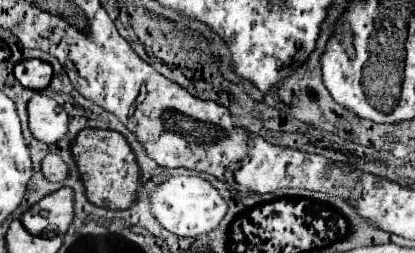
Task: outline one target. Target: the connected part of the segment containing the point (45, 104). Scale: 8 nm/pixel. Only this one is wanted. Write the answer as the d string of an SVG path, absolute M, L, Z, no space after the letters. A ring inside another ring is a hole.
M34 94L28 102L28 128L36 140L54 144L68 132L68 114L52 98Z

